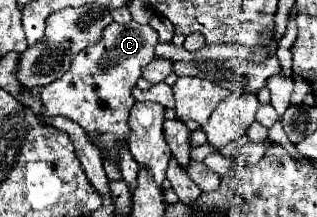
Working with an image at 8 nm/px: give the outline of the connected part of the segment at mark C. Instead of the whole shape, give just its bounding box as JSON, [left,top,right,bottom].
[42,21,158,167]

